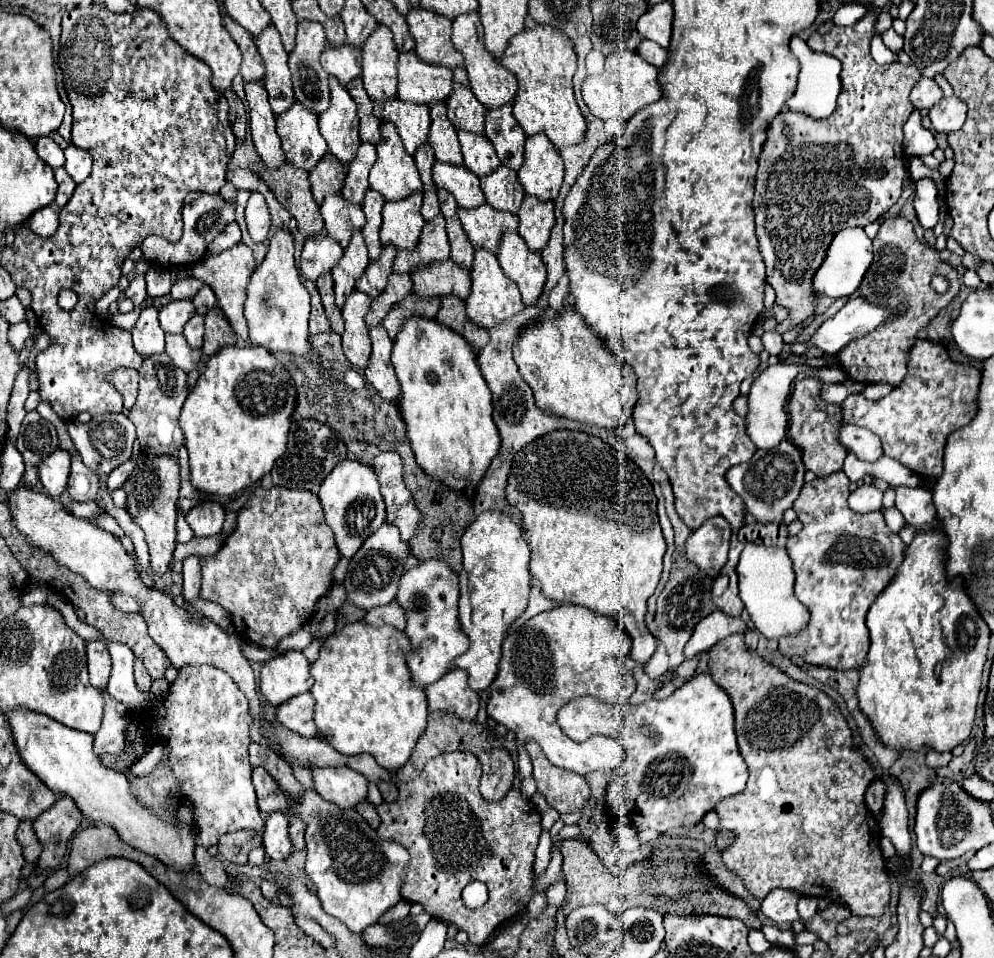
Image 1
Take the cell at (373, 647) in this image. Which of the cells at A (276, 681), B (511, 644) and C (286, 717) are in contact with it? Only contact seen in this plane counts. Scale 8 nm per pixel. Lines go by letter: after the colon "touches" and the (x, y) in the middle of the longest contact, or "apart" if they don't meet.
A: touches (312, 678)
B: apart
C: touches (314, 710)

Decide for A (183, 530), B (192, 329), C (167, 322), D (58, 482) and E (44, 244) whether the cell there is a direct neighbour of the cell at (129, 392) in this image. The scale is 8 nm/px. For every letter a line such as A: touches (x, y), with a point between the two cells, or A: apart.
A: apart
B: apart
C: apart
D: apart
E: touches (114, 385)

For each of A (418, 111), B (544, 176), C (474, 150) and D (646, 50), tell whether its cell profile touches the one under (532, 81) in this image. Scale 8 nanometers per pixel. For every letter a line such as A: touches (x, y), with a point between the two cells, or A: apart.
A: apart
B: touches (546, 136)
C: apart
D: apart

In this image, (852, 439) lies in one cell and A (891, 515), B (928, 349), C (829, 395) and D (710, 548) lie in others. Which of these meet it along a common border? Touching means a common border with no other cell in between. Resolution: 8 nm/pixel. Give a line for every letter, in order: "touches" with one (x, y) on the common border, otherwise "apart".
A: apart
B: touches (868, 430)
C: apart
D: apart

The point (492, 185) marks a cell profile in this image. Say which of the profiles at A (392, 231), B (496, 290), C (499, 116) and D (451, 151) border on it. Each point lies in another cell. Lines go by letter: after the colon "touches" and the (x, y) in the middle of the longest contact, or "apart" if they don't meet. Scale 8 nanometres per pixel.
A: apart
B: apart
C: touches (509, 166)
D: apart

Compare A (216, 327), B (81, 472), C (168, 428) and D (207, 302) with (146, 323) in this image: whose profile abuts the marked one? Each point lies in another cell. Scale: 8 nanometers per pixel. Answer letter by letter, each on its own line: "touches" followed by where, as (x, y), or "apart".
A: apart
B: apart
C: touches (153, 354)
D: apart

